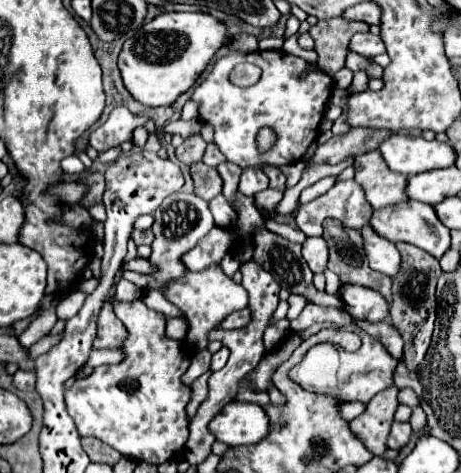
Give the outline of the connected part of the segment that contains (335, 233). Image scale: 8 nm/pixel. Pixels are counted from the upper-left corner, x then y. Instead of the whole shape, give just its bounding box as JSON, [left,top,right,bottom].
[322,219,392,303]

